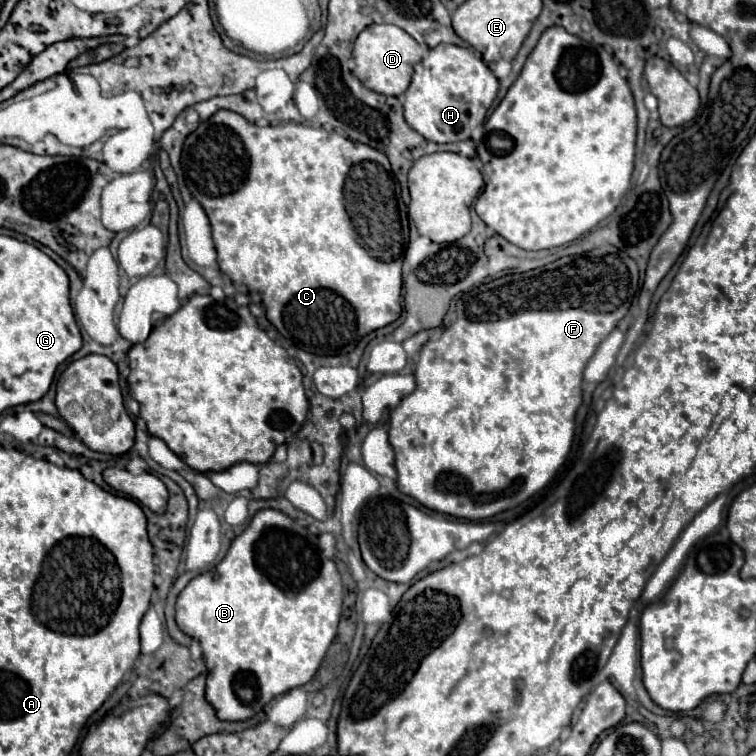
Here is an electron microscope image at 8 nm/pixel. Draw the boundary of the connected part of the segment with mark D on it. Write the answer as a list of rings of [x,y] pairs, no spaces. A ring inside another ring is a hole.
[[[369,25],[363,29],[353,47],[353,73],[359,81],[375,93],[399,97],[407,91],[413,75],[413,67],[423,59],[423,47],[397,25]]]

